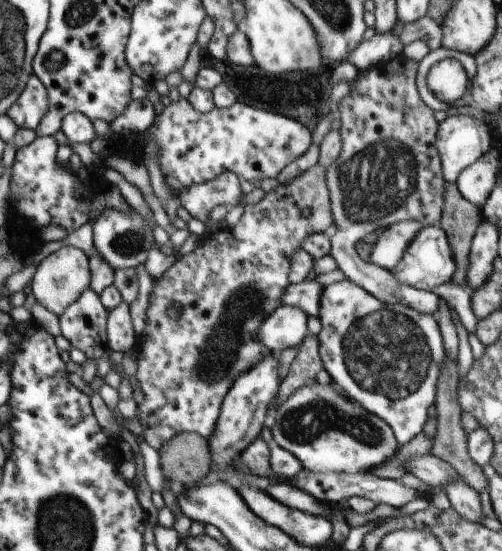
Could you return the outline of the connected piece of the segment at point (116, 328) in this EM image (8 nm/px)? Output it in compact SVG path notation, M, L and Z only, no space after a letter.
M126 303L109 311L107 318L108 348L112 352L129 352L139 337L134 331L130 307Z

